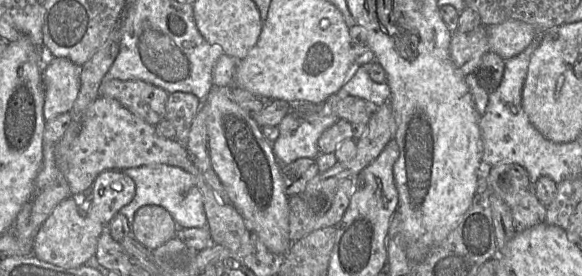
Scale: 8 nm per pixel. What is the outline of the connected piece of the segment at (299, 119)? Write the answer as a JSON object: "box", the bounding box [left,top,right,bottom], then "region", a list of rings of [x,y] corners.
{"box":[272,101,339,165],"region":[[[307,101],[290,103],[291,111],[284,117],[278,125],[280,135],[272,143],[274,154],[281,165],[287,165],[300,158],[316,159],[320,153],[318,150],[318,140],[322,133],[336,123],[339,118],[331,112],[331,105],[327,101],[322,104],[314,104]]]}

